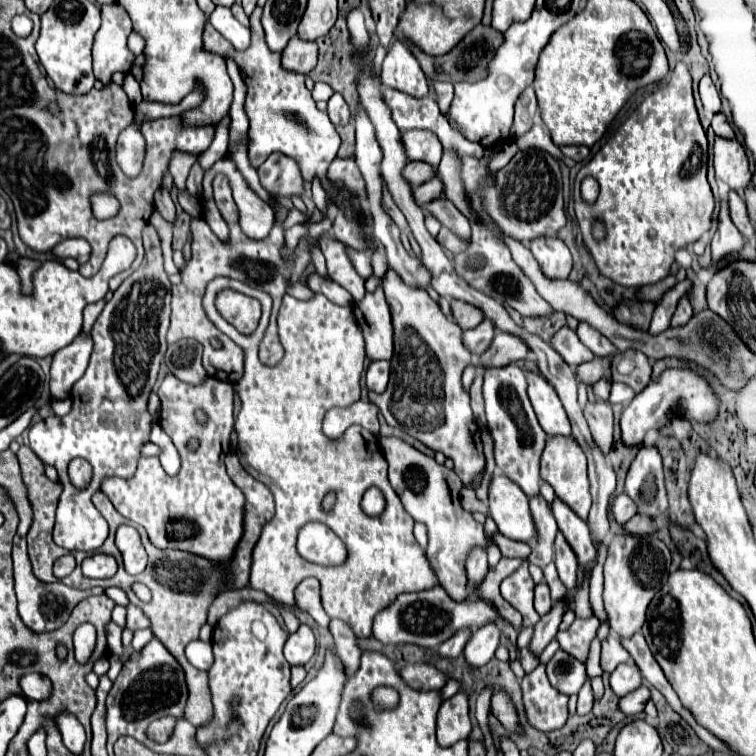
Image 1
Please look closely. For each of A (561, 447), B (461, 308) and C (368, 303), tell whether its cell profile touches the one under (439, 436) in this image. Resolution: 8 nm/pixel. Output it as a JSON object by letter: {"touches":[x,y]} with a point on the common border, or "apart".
{"A":"apart","B":{"touches":[456,324]},"C":{"touches":[391,320]}}

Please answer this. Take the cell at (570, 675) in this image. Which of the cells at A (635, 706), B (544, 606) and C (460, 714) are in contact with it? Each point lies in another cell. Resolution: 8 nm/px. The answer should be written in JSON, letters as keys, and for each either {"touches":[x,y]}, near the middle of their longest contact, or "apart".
{"A":"apart","B":"apart","C":"apart"}

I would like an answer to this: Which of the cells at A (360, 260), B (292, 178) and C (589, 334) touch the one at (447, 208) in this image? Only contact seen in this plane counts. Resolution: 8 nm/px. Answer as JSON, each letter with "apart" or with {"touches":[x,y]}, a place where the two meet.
{"A":"apart","B":"apart","C":"apart"}

